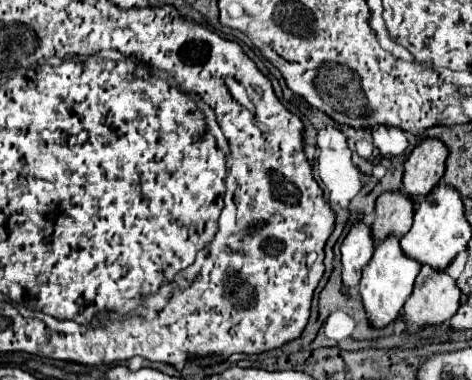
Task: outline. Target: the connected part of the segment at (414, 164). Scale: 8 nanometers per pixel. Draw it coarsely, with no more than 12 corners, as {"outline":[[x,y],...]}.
{"outline":[[423,138],[405,162],[413,200],[443,178],[447,148]]}

